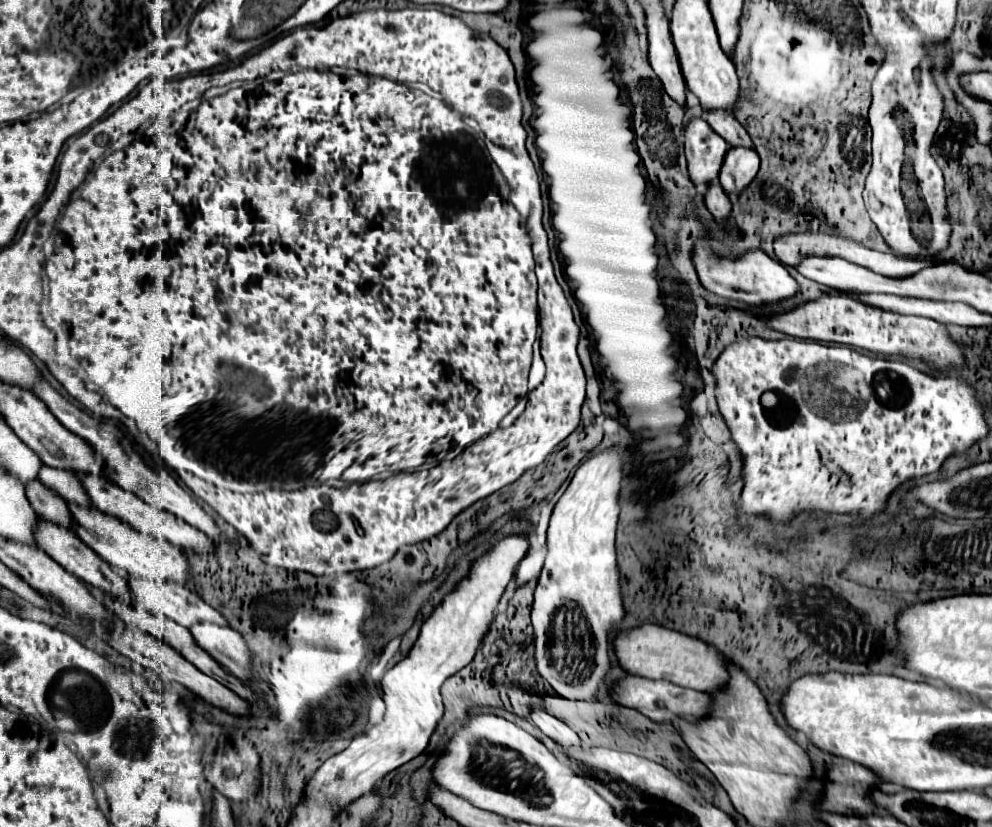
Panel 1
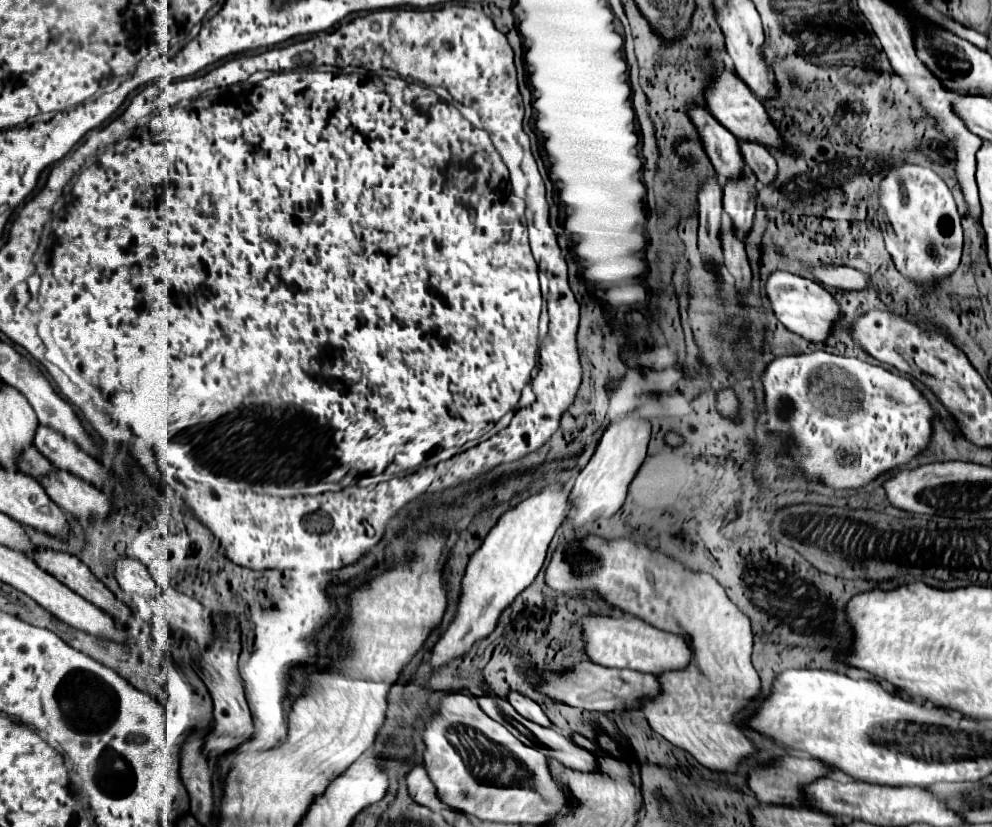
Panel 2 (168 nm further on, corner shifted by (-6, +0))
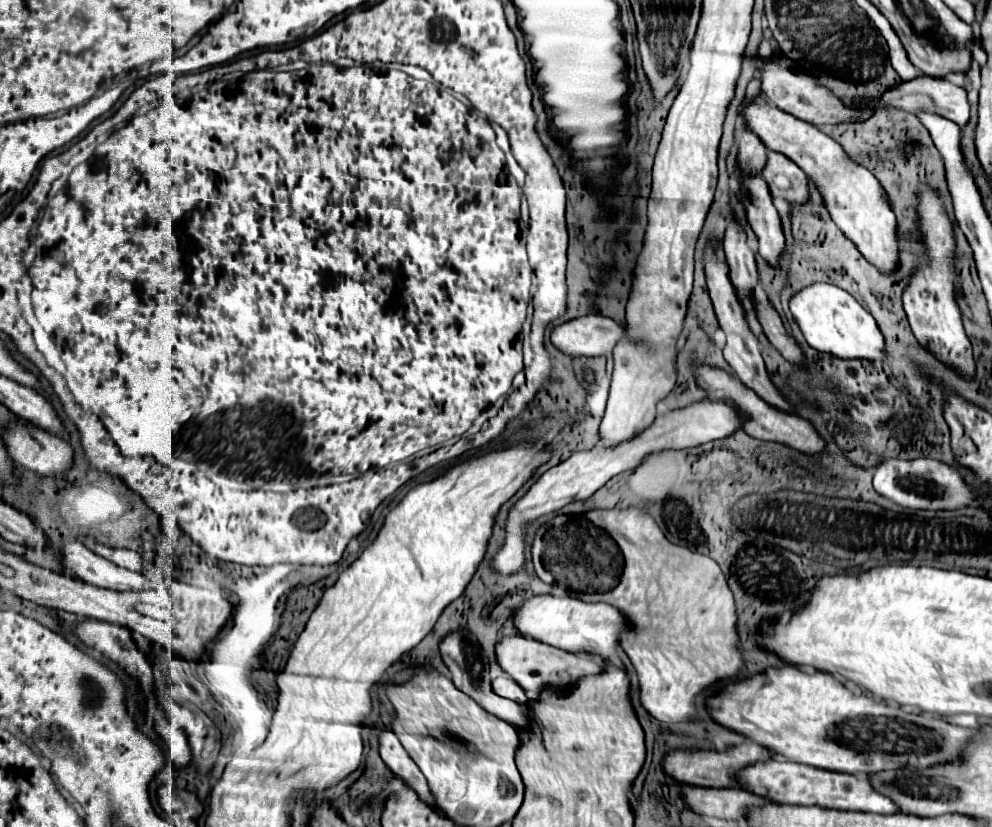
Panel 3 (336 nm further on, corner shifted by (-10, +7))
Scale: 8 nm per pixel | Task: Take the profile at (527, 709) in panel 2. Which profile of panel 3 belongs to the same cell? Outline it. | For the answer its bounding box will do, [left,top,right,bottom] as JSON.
[493,675,527,705]

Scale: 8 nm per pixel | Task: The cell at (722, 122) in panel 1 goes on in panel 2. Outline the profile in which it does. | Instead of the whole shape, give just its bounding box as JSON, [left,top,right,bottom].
[739,140,777,184]

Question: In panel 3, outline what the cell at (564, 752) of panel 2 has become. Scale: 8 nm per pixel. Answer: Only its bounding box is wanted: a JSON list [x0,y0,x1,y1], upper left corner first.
[439,629,527,729]

